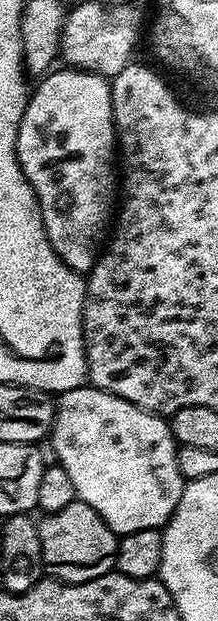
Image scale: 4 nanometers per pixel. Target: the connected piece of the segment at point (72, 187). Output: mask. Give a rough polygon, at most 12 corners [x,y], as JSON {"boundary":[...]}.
{"boundary":[[54,69],[18,163],[52,249],[97,261],[116,207],[110,83]]}

